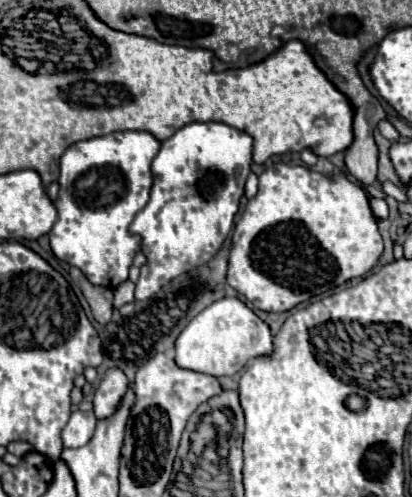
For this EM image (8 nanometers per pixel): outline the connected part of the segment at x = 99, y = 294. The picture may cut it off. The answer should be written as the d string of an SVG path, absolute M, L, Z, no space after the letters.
M71 268L69 274L79 284L83 296L87 298L95 320L103 326L109 324L111 322L111 312L113 312L113 290L105 288L105 286L93 286L79 268Z

